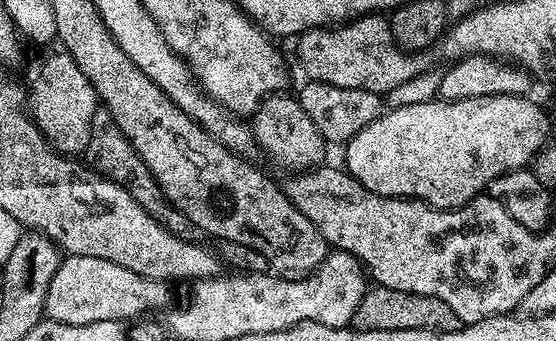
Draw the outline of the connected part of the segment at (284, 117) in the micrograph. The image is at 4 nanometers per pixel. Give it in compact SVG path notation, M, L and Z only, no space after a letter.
M278 92L265 97L251 115L251 129L256 145L260 149L262 146L279 165L286 166L289 172L312 170L326 161L326 140L319 132L319 128L315 128L315 123L312 122L311 116L307 116L307 112L303 112L303 104L299 104L299 100L292 93Z

